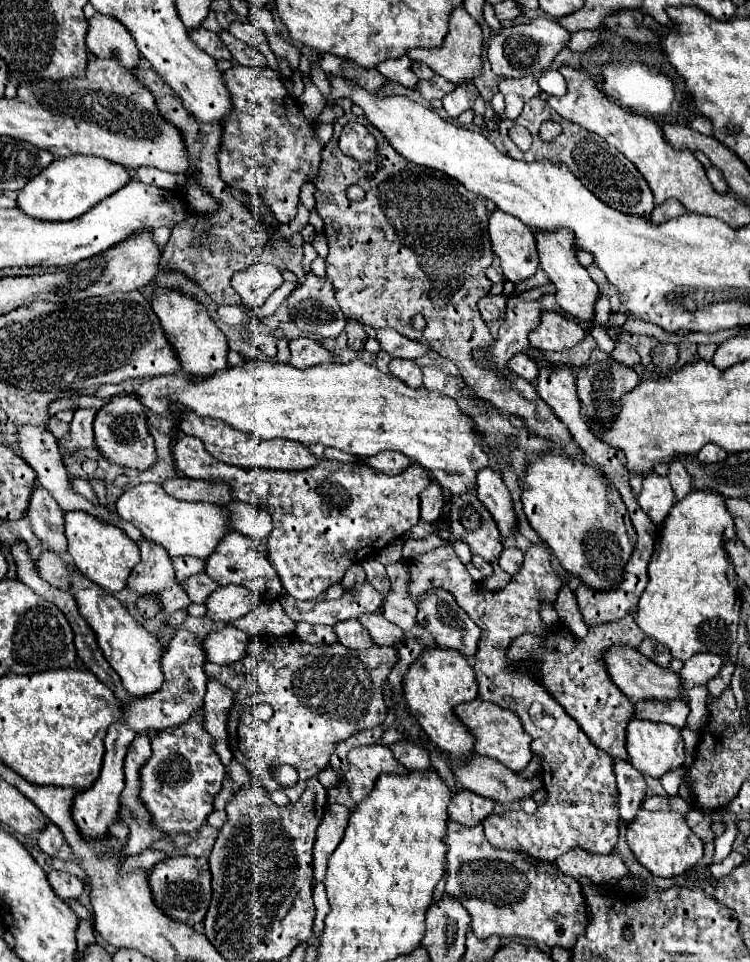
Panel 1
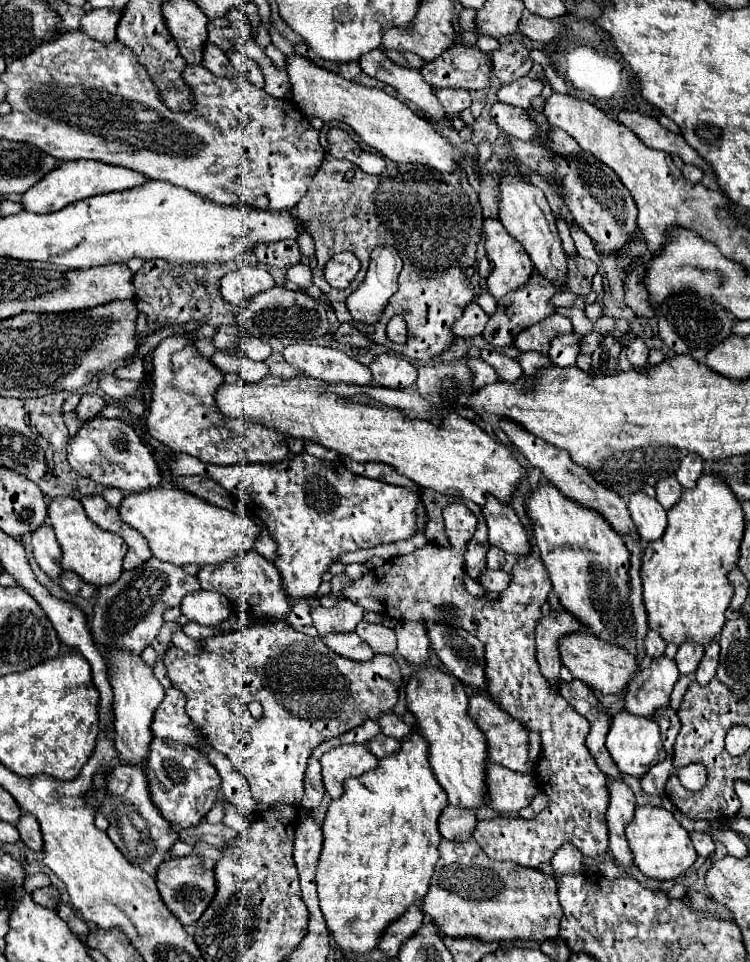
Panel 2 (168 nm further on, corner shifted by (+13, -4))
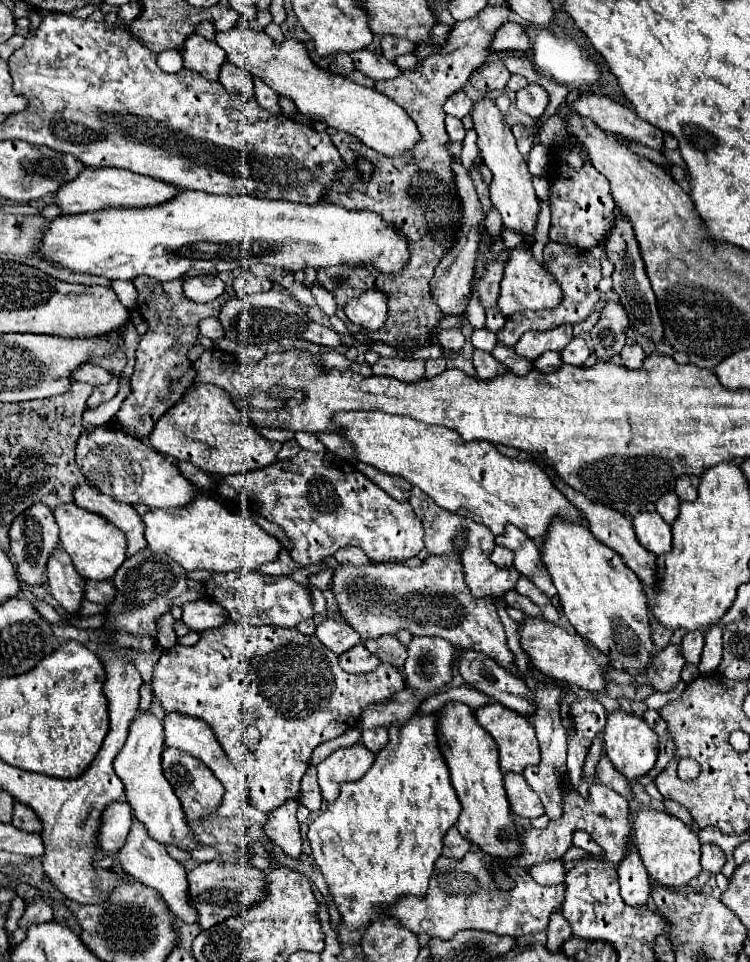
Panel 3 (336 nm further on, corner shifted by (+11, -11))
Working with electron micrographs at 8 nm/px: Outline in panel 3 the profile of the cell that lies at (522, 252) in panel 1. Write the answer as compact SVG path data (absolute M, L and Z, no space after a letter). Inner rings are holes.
M522 248L510 254L510 262L506 264L504 270L504 280L500 284L500 298L498 298L498 308L504 316L510 316L514 312L522 310L546 310L546 308L556 308L562 300L562 290L560 284L554 280L554 276L532 256L530 250Z

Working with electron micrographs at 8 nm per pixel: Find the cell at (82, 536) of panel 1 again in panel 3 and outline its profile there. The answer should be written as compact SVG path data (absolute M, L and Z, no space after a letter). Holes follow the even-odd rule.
M74 502L58 506L54 510L54 518L60 528L60 546L68 552L76 570L88 580L110 580L126 560L126 536L122 530L106 518L100 518L96 512L88 512Z

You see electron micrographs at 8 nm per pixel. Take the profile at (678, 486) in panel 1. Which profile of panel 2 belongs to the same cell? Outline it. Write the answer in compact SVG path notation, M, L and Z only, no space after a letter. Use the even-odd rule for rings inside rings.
M674 475L656 483L656 499L664 509L670 509L680 499L680 491L682 491L682 485L676 481Z

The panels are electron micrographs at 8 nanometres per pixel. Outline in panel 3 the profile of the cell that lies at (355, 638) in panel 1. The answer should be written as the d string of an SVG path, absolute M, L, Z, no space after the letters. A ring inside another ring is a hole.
M358 644L354 646L350 652L340 656L340 666L350 672L350 674L358 674L358 672L370 672L374 668L378 668L380 658L376 654L370 654L366 650L366 646Z

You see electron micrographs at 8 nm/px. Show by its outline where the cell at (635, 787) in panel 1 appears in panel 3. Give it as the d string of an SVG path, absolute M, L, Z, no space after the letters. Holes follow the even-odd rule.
M630 846L624 862L618 866L620 896L628 906L646 906L650 898L650 876L638 856L638 850Z

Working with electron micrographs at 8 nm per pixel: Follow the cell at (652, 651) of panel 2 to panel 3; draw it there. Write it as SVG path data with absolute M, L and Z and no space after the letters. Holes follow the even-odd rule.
M652 618L652 620L650 620L650 624L652 624L652 640L654 640L656 650L666 648L666 646L670 644L672 630L670 630L670 628L666 628L666 626L662 626L662 624L660 624L656 618Z

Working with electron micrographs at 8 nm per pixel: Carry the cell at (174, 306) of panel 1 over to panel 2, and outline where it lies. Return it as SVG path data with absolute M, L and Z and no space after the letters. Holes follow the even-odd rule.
M166 337L162 339L154 353L152 353L152 401L150 401L150 411L146 417L146 427L148 433L170 447L172 451L184 451L188 455L198 457L202 463L216 463L216 465L234 465L234 463L280 463L288 459L288 443L286 437L276 433L276 431L266 431L260 425L248 423L246 419L228 419L222 417L216 403L214 403L214 391L218 385L224 381L222 371L212 365L210 359L206 359L200 349L194 345L190 337Z

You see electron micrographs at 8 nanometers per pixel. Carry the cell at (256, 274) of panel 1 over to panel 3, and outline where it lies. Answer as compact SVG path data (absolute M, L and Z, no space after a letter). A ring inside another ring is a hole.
M242 274L234 282L234 290L236 290L236 296L248 296L248 294L272 290L272 282L270 280L264 280L264 278L258 278L254 274Z

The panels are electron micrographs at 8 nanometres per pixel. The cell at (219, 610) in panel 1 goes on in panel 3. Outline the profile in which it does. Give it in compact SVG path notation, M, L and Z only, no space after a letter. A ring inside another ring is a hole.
M202 598L196 602L186 602L182 606L182 610L184 610L184 614L182 614L184 624L194 632L218 628L224 622L228 622L228 614L224 612L224 608L218 606L218 602L208 600L208 598Z

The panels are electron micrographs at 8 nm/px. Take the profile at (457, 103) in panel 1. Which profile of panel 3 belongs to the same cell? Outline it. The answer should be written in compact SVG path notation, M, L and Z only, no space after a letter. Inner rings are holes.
M456 92L446 104L444 104L444 112L452 114L456 118L464 118L468 116L472 110L472 100L464 94L464 92Z

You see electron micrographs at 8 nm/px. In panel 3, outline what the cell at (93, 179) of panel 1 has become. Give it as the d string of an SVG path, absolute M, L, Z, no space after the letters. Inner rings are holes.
M86 168L74 182L68 182L58 194L56 204L62 208L64 214L84 214L84 212L96 212L104 208L146 208L146 206L158 206L164 202L170 202L180 192L178 186L172 186L168 182L158 182L158 178L134 174L120 168L100 168L92 170Z

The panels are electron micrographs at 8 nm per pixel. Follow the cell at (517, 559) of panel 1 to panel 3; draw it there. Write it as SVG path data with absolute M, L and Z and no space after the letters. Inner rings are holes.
M496 546L494 552L492 552L492 562L496 566L502 566L502 568L510 568L514 564L514 554L510 554L512 550L504 548L504 546Z

